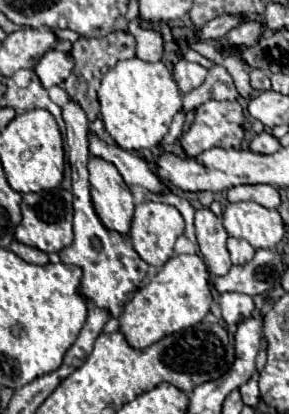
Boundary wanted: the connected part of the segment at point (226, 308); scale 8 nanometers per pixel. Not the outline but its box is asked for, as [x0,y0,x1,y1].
[219,294,255,324]

